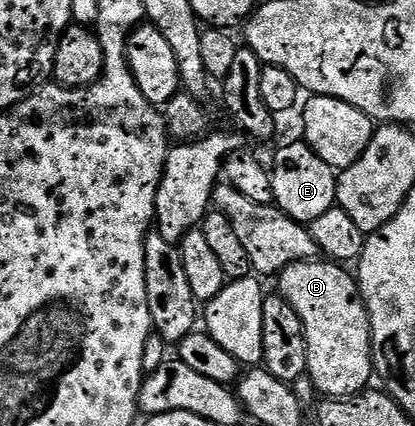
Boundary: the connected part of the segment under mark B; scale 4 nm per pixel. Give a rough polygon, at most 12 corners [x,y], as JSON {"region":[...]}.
{"region":[[295,262],[278,293],[298,312],[308,375],[329,399],[374,378],[355,277]]}

